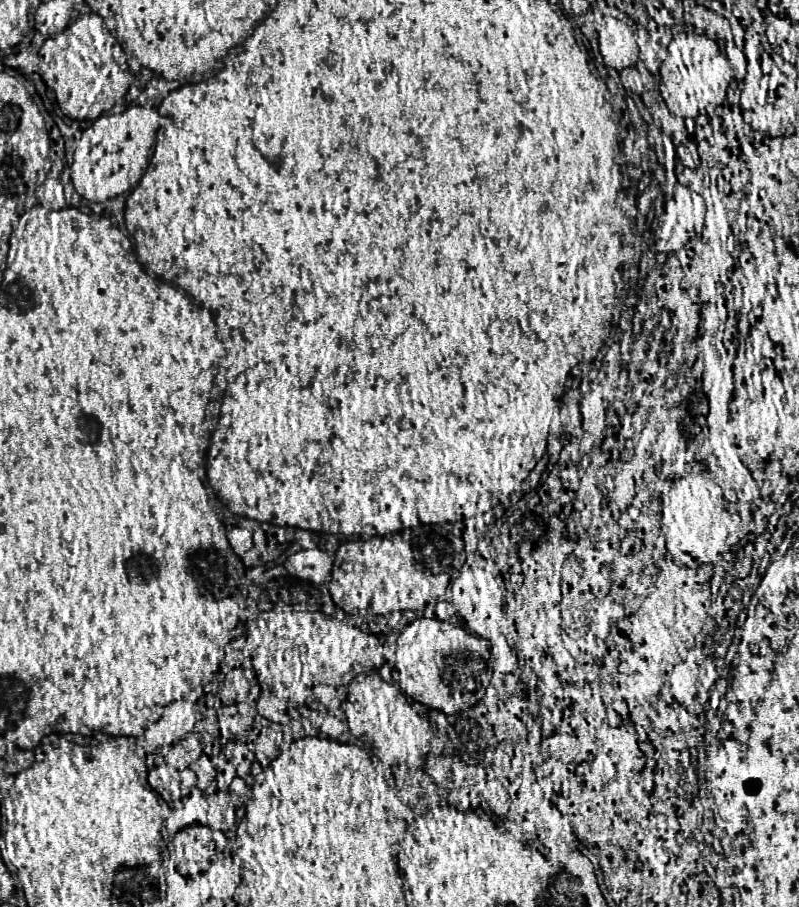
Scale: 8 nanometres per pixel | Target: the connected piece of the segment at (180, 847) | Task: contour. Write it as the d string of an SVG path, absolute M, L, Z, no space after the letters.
M189 824L171 840L171 860L183 874L205 870L215 856L215 842L205 824Z

